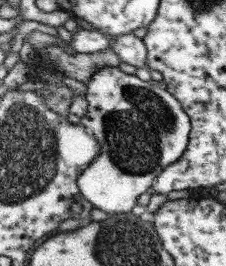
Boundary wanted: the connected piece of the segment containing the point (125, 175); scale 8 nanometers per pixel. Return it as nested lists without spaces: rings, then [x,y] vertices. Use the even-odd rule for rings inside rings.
[[[118,66],[100,68],[87,83],[87,111],[80,117],[88,133],[100,143],[100,154],[77,178],[77,185],[93,208],[106,213],[130,212],[155,178],[184,154],[191,120],[166,89],[123,72]]]

